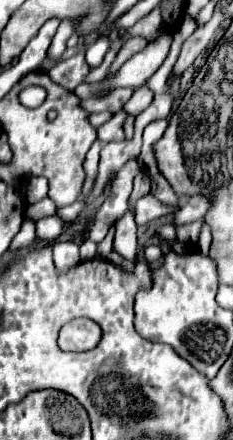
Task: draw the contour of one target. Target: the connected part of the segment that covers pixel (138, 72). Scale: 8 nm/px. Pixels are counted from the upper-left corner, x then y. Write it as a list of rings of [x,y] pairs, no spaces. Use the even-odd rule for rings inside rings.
[[[161,34],[159,38],[155,38],[153,42],[149,42],[141,52],[137,52],[135,56],[131,56],[121,68],[119,72],[103,82],[95,82],[95,84],[79,84],[75,88],[75,94],[79,98],[91,98],[97,96],[99,92],[105,92],[109,88],[119,88],[119,86],[143,86],[163,64],[163,60],[169,54],[171,48],[171,34]]]

